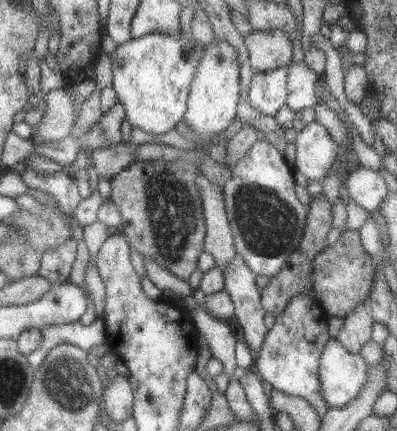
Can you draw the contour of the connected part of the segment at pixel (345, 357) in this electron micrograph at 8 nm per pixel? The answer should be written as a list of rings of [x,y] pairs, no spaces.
[[[330,337],[319,357],[318,372],[327,407],[345,408],[355,400],[365,384],[368,368],[360,353],[351,354],[336,337]]]

